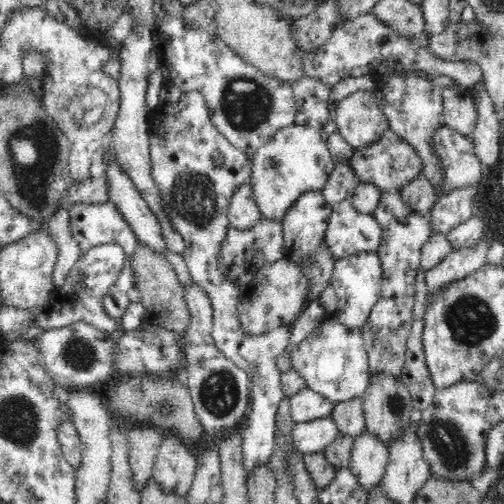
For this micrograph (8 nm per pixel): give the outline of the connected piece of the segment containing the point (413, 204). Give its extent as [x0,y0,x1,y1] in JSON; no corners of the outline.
[400,173,439,216]

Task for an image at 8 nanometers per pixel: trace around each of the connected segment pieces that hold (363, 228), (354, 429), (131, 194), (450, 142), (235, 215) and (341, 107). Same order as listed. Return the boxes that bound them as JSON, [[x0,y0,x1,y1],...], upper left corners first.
[[322,161,382,259],[331,397,367,437],[104,160,167,253],[433,125,485,195],[227,180,261,230],[335,91,390,148]]

